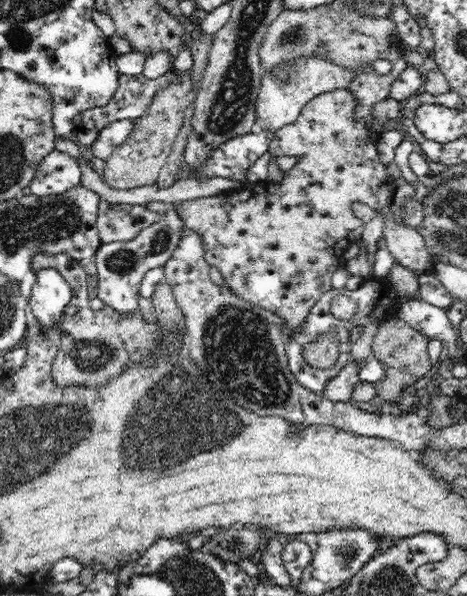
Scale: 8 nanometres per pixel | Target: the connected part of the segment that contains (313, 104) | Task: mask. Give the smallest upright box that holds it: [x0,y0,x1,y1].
[176,89,433,339]

